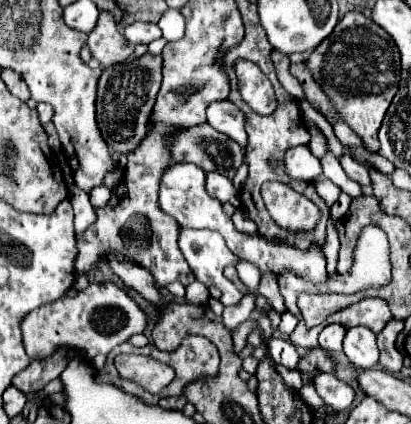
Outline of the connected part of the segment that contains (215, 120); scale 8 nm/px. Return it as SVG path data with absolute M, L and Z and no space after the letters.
M220 101L220 103L212 103L208 107L208 125L212 125L216 131L232 137L234 141L242 143L242 147L247 146L246 115L230 101Z

